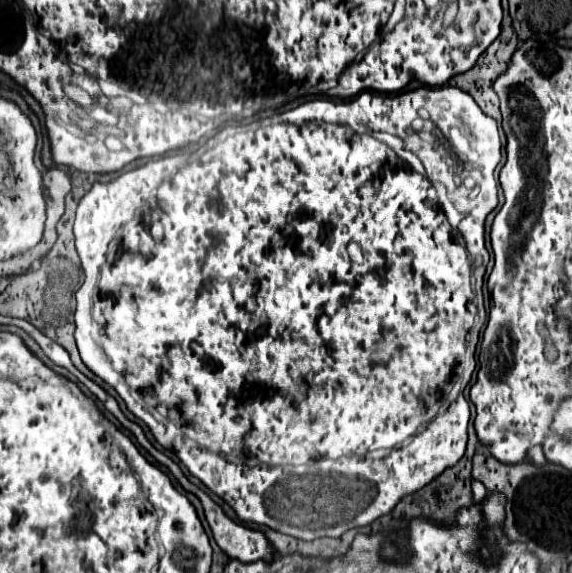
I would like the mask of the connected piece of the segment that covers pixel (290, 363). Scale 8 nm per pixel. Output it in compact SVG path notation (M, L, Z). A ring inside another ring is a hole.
M419 87L415 91L397 95L365 91L345 101L315 99L307 103L307 111L303 115L297 107L289 113L275 115L275 119L271 121L273 123L265 127L241 129L219 145L193 155L195 159L191 159L191 155L165 157L159 159L159 163L145 163L133 169L133 173L125 173L125 179L115 179L115 183L107 183L115 187L123 187L123 181L127 187L135 183L137 199L133 199L133 203L99 207L99 183L95 185L97 191L89 195L87 201L93 199L93 203L97 205L95 209L99 213L105 213L105 217L93 221L87 219L85 223L81 223L83 227L73 227L77 253L85 275L84 283L75 293L75 340L83 363L99 379L109 383L123 399L127 409L143 423L147 423L153 437L165 449L173 449L181 463L189 469L189 473L203 481L225 503L229 503L241 521L265 525L279 533L313 541L317 537L339 537L347 529L369 525L381 515L387 515L401 501L401 497L425 487L449 465L455 465L465 453L467 423L471 413L469 403L460 394L476 367L476 346L488 318L483 291L475 287L483 285L485 267L489 263L489 253L483 241L483 223L485 217L497 207L499 185L493 173L501 161L501 141L497 121L485 115L473 101L473 97L459 87ZM415 117L433 123L433 139L438 139L438 134L447 137L447 147L451 153L445 153L443 157L443 153L437 153L429 143L425 143L418 132L411 128ZM137 213L141 213L145 221L133 221ZM447 219L461 219L458 233ZM113 367L123 373L127 385L125 379L123 383L117 382L118 372ZM444 406L447 406L447 411L438 415L439 409ZM147 407L155 407L161 415ZM162 415L175 421L181 429L169 423ZM309 461L319 463L307 469L307 473L301 473L299 467L285 469L285 465L305 465Z

